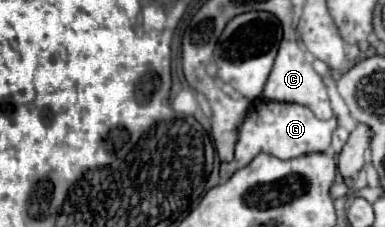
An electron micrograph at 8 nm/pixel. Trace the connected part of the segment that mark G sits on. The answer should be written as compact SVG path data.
M267 99L253 101L245 121L239 127L235 159L231 163L221 163L221 179L227 181L235 171L247 167L259 153L269 153L277 159L295 159L297 155L307 155L313 151L325 153L331 145L331 135L335 129L337 129L335 117L321 121L303 105L279 103L279 101L267 101Z

